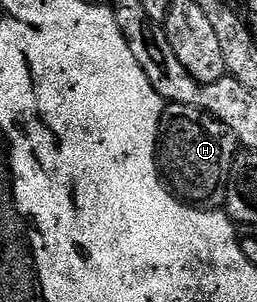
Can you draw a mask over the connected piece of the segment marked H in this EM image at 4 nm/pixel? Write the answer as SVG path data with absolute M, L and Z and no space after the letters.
M172 103L164 106L163 119L159 123L159 142L157 144L157 162L159 174L176 199L200 209L219 209L225 199L220 192L227 186L227 175L237 154L237 140L234 133L221 121L205 111L198 111L189 105Z

